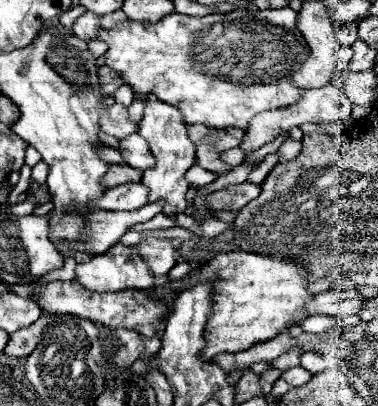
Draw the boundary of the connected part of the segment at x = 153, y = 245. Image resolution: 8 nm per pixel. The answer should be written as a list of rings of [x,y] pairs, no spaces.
[[[148,236],[140,240],[134,248],[138,250],[138,256],[148,264],[154,276],[166,276],[176,264],[176,248],[170,240]]]

